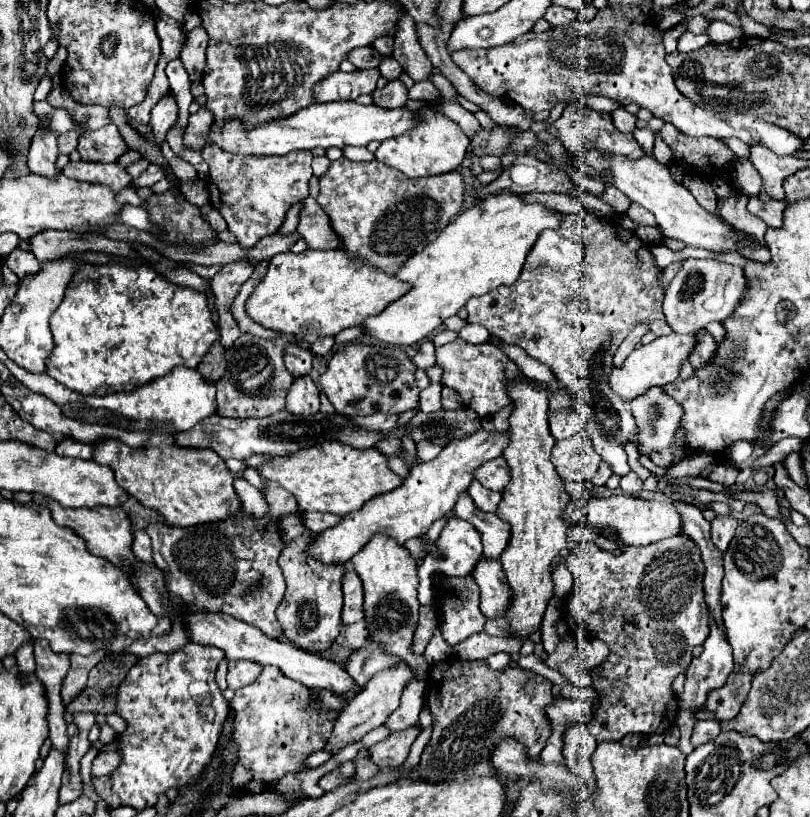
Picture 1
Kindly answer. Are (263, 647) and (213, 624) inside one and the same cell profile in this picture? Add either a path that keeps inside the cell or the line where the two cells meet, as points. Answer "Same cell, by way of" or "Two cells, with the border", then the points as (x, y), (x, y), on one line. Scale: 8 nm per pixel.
Same cell, by way of (250, 632)

